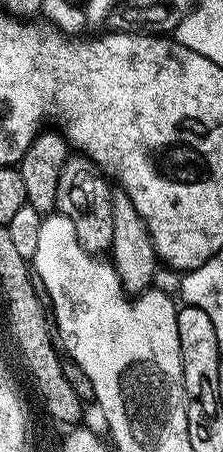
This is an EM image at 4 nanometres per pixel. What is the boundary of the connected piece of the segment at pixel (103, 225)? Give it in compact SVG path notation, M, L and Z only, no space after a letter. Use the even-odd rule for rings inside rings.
M73 153L65 160L61 176L59 177L59 187L55 189L56 210L67 216L71 225L75 225L75 237L83 249L94 253L108 252L111 245L111 183L104 174L99 173L99 168L83 154Z

